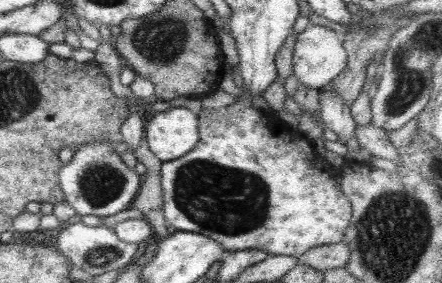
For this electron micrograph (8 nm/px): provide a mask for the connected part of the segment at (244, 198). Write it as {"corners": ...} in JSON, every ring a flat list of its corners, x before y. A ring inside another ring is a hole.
{"corners":[[253,106,242,107,239,111,235,111,234,107,230,107,227,121,205,119,209,112,211,112,211,109,202,107,197,115,199,139,194,150,190,150,190,153,184,154,180,159,176,158,170,162,164,162,160,168,163,198,162,214,173,231,202,234,202,236,206,236,210,240,219,242,230,253,241,250,262,250,272,256,284,255,296,257,297,259,307,250,314,247,341,243,343,241,344,234,348,226,350,226,353,208,350,202,346,200,346,196,342,193,341,188,336,186,334,181,338,178,340,172,317,152,312,140,307,139,302,133,280,121,272,113,262,112,260,109,254,109]]}

